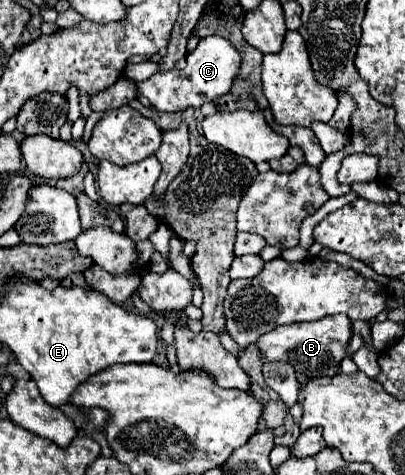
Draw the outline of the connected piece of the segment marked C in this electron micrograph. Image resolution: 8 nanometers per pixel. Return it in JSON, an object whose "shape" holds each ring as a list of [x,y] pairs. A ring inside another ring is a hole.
{"shape":[[[206,36],[200,38],[200,44],[192,54],[186,56],[186,68],[184,70],[170,70],[164,74],[156,74],[148,78],[146,82],[138,84],[138,94],[146,96],[150,104],[162,112],[184,112],[188,108],[200,108],[206,102],[216,100],[218,96],[224,96],[230,92],[232,82],[238,76],[240,68],[240,52],[224,38],[220,36]]]}

